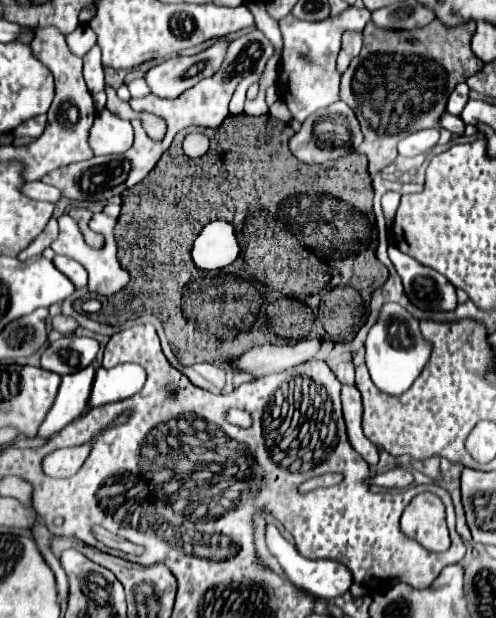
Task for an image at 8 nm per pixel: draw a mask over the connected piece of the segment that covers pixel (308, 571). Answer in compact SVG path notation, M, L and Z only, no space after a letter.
M266 523L266 547L278 559L280 567L290 577L290 581L294 585L300 585L300 587L308 589L318 599L334 599L334 597L346 593L353 584L354 580L350 569L346 569L338 561L330 561L330 559L316 559L316 561L312 561L312 559L302 557L294 547L290 547L290 543L280 535L280 531L272 523Z

